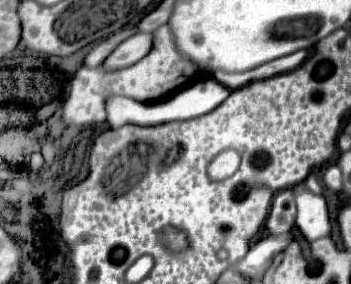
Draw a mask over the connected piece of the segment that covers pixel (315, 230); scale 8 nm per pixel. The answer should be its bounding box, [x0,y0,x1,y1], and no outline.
[292,181,332,241]

